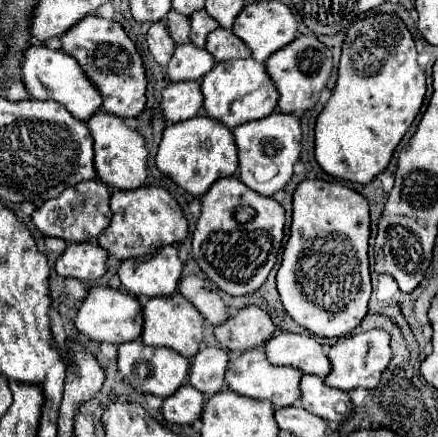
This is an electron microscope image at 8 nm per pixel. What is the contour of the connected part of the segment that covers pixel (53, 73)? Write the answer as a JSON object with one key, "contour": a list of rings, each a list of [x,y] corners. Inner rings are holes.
{"contour":[[[31,45],[23,55],[21,73],[23,73],[23,83],[25,83],[27,91],[35,99],[39,99],[39,101],[57,101],[75,119],[87,121],[87,117],[91,117],[101,107],[99,91],[85,77],[79,63],[73,57],[69,57],[65,51],[53,51],[53,49],[47,49],[45,45]]]}

